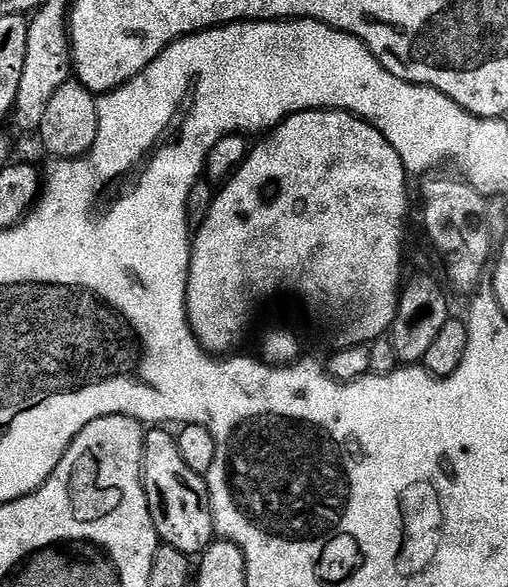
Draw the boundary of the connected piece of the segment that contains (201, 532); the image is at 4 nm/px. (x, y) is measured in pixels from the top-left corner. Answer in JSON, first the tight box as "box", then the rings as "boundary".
{"box":[142,428,215,556],"boundary":[[[150,428],[142,440],[142,487],[148,500],[148,512],[161,545],[176,548],[187,556],[201,555],[215,537],[210,493],[205,477],[188,468],[180,456],[178,439],[166,428]]]}

